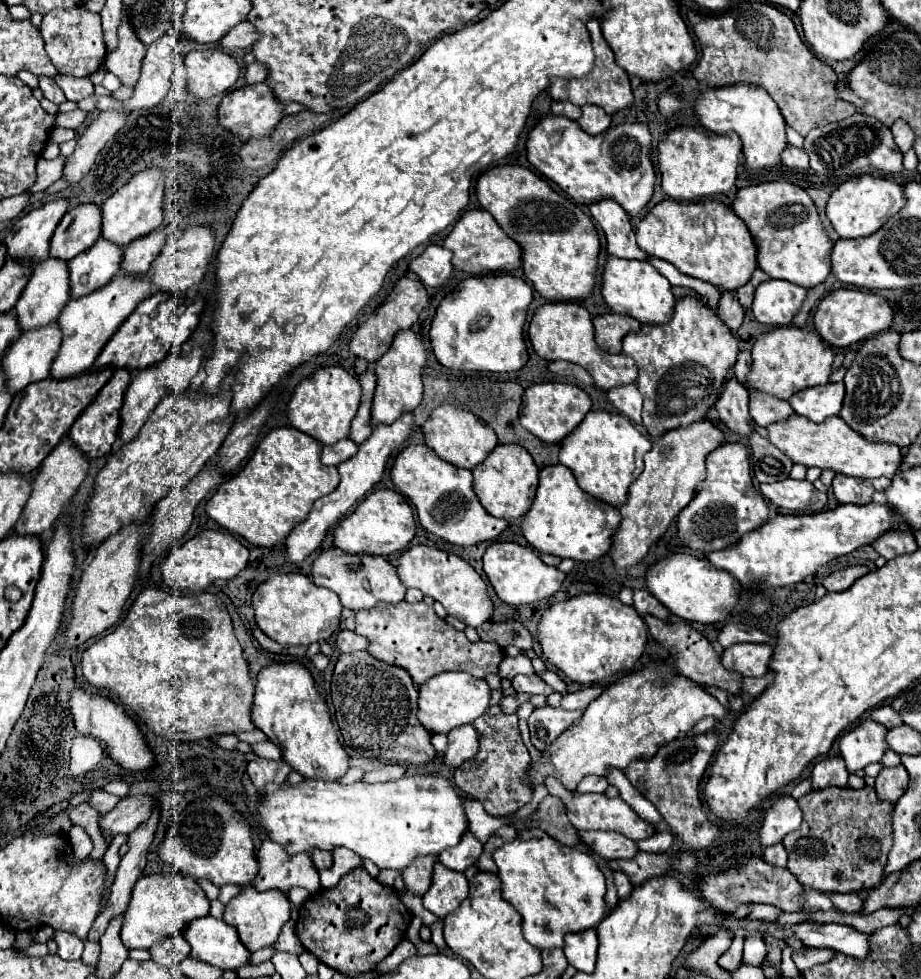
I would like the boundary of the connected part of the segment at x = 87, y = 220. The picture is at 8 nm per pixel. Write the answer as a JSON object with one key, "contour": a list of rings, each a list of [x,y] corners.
{"contour":[[[79,205],[63,215],[51,237],[51,257],[69,261],[75,255],[93,247],[101,237],[101,207],[99,205]]]}

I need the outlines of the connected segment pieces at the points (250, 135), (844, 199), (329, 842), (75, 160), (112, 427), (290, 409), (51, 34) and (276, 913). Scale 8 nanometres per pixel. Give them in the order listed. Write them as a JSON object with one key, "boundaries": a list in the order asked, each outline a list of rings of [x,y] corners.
{"boundaries":[[[[257,83],[257,85],[243,85],[239,89],[229,91],[217,109],[217,125],[243,137],[243,141],[249,139],[263,139],[267,137],[273,127],[281,121],[283,117],[283,105],[273,97],[271,89],[265,83]]],[[[861,175],[857,179],[849,179],[843,185],[839,185],[827,203],[827,217],[833,225],[833,229],[843,239],[855,239],[875,233],[889,217],[893,217],[903,205],[905,205],[905,193],[903,187],[881,177],[873,175]]],[[[405,775],[397,781],[389,781],[389,783],[365,783],[365,781],[359,781],[359,783],[351,783],[351,785],[341,785],[341,783],[327,783],[327,781],[313,781],[313,779],[307,779],[307,781],[301,781],[297,785],[291,785],[291,783],[267,783],[265,789],[263,789],[263,795],[261,795],[261,801],[259,801],[259,807],[257,807],[257,815],[261,817],[259,819],[259,825],[265,829],[267,837],[279,845],[285,847],[285,851],[289,855],[297,855],[297,853],[307,853],[311,849],[321,849],[321,851],[333,851],[335,847],[347,847],[351,849],[353,853],[357,853],[359,857],[363,859],[369,859],[373,861],[379,869],[405,869],[411,865],[411,861],[415,857],[421,857],[421,855],[439,855],[443,849],[447,847],[455,847],[465,829],[467,829],[467,819],[465,819],[465,811],[463,811],[463,799],[457,795],[457,789],[453,787],[451,781],[439,777],[439,775]]],[[[105,111],[99,113],[93,123],[87,127],[87,131],[77,139],[75,151],[67,157],[65,167],[63,167],[63,179],[69,185],[79,183],[95,163],[95,157],[103,149],[103,145],[123,127],[127,113],[113,113]]],[[[117,369],[111,377],[111,381],[107,381],[107,385],[97,393],[95,401],[79,415],[79,419],[73,423],[71,431],[69,431],[69,439],[73,441],[73,445],[87,457],[87,459],[97,459],[97,457],[105,457],[111,453],[111,445],[117,439],[117,431],[119,431],[119,409],[123,405],[123,393],[129,385],[129,371],[127,369]]],[[[323,367],[295,387],[291,401],[287,405],[287,417],[295,429],[311,435],[323,445],[333,445],[349,435],[349,425],[357,413],[359,399],[361,385],[357,377],[349,375],[341,367]]],[[[83,7],[53,9],[43,17],[39,31],[45,41],[45,51],[59,73],[73,75],[73,77],[89,77],[99,69],[107,49],[103,41],[101,17],[97,13],[91,13]]],[[[247,885],[247,887],[243,887],[243,891],[235,899],[231,899],[225,905],[223,921],[237,929],[241,943],[253,953],[257,949],[273,945],[277,941],[277,935],[279,935],[283,923],[289,919],[289,911],[291,911],[291,903],[283,893],[279,893],[275,889],[259,893],[257,889]]]]}

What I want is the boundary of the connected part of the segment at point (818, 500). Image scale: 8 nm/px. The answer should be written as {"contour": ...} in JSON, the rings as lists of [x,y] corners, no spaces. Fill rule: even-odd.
{"contour":[[[785,479],[777,483],[761,485],[761,493],[775,507],[789,509],[793,513],[819,513],[827,503],[827,495],[817,491],[809,481]]]}

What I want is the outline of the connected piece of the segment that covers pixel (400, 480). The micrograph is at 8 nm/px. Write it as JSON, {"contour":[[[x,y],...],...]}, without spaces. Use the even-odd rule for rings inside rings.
{"contour":[[[427,445],[405,447],[391,467],[391,479],[397,489],[407,495],[419,515],[419,523],[433,535],[455,545],[475,545],[495,539],[509,523],[495,519],[479,503],[473,491],[473,475],[467,469],[459,469],[439,459]]]}

